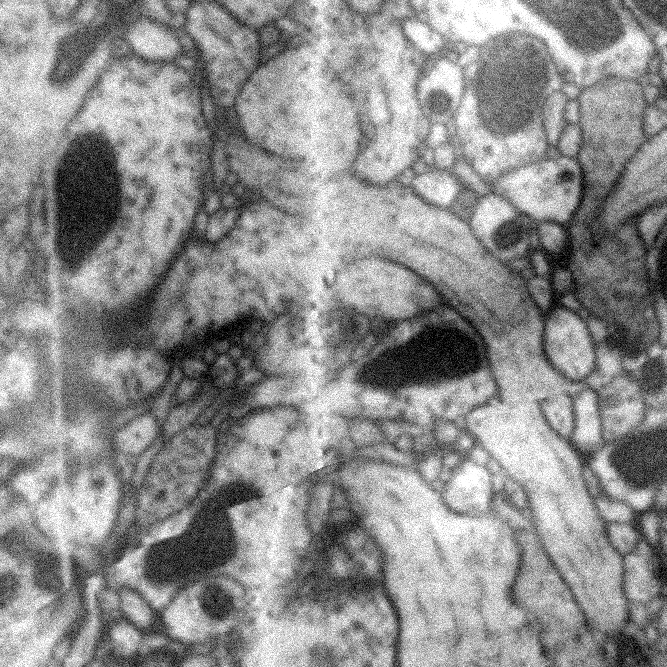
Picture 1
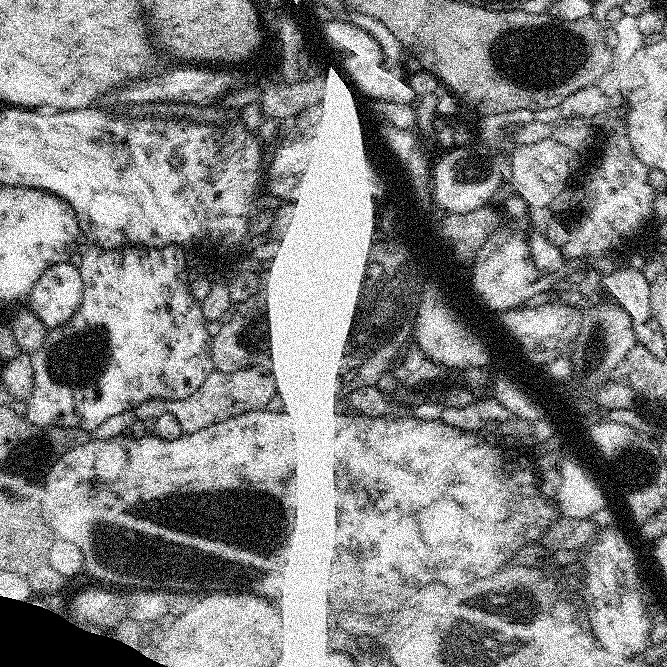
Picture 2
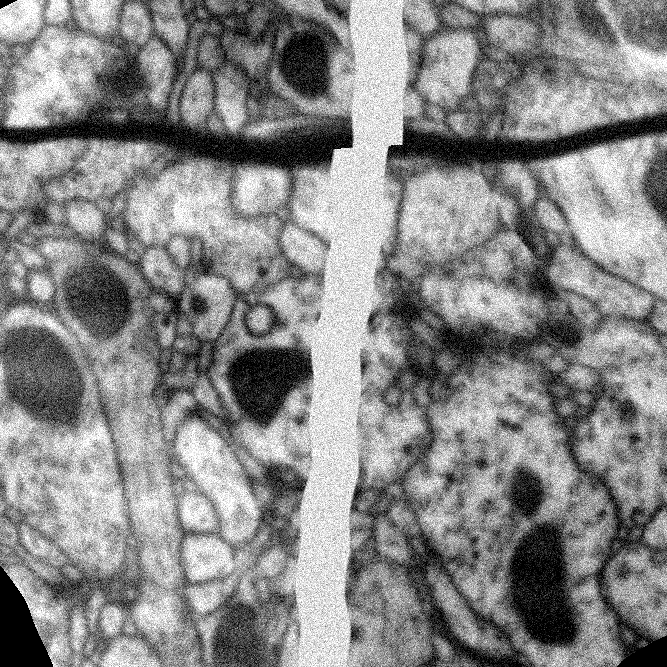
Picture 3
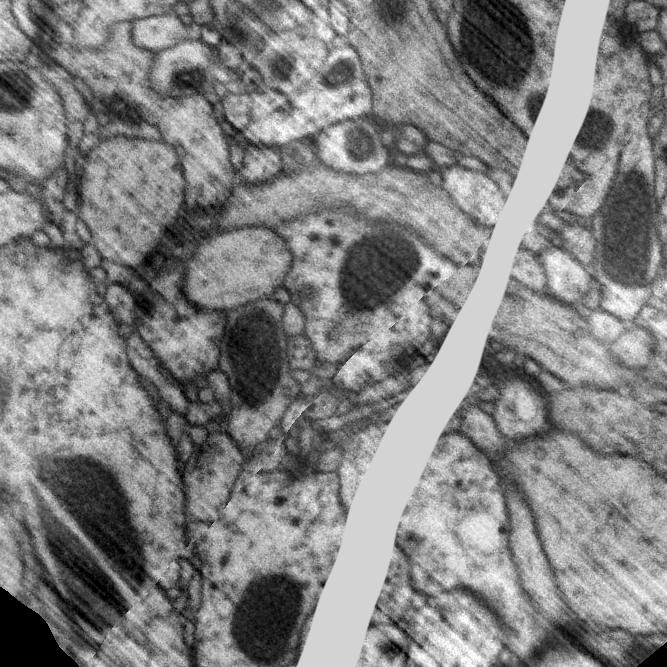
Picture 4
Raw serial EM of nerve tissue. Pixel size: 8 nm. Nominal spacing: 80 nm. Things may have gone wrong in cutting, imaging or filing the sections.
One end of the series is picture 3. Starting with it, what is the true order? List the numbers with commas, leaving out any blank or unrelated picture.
3, 2, 4, 1

